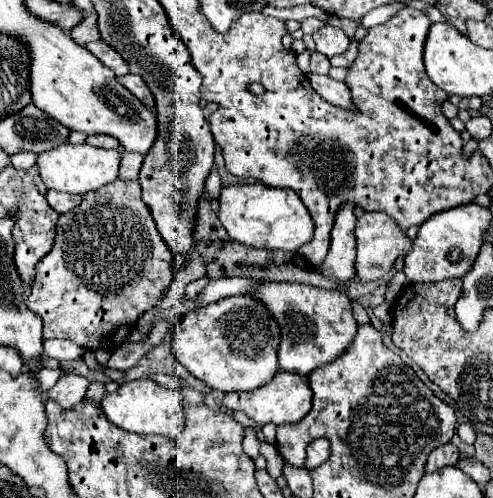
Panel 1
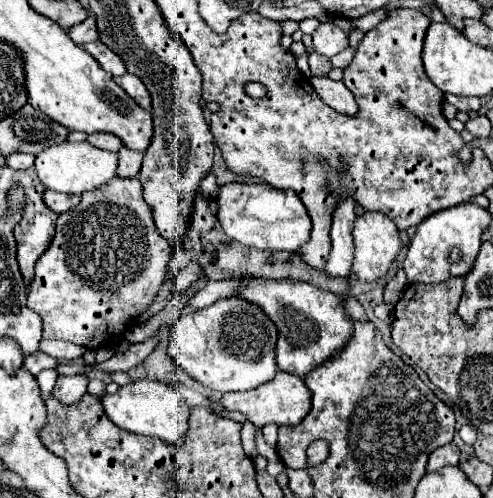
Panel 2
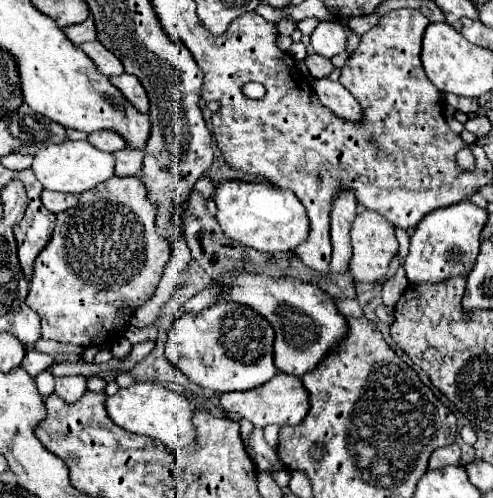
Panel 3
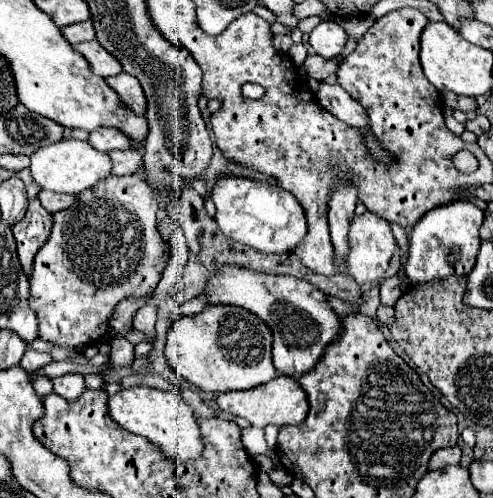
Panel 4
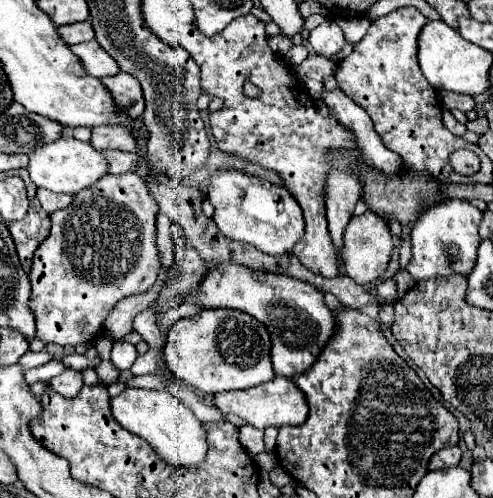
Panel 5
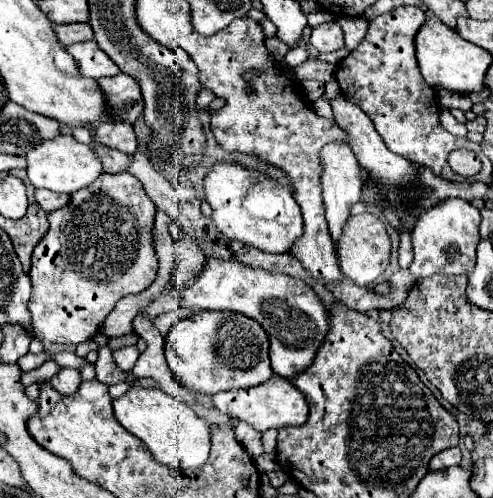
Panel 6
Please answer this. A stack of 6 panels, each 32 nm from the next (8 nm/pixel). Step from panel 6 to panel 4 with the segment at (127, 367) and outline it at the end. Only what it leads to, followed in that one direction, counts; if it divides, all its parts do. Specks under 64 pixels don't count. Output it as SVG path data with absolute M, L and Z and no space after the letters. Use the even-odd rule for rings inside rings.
M118 336L118 338L114 338L112 342L110 342L110 346L112 346L112 350L110 350L110 362L114 364L114 366L128 366L130 362L132 362L132 358L134 358L134 346L126 340L126 338L122 338L122 336Z

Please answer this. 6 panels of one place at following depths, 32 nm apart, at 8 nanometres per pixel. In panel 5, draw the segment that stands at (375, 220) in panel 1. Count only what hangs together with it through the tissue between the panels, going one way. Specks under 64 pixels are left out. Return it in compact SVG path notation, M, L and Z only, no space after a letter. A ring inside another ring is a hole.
M364 212L362 216L352 216L352 220L346 228L346 234L344 234L344 244L346 244L346 248L342 250L342 262L344 262L346 276L350 276L360 286L372 284L382 278L382 274L388 268L392 250L394 250L392 234L390 234L388 222L384 218L380 218L374 212Z

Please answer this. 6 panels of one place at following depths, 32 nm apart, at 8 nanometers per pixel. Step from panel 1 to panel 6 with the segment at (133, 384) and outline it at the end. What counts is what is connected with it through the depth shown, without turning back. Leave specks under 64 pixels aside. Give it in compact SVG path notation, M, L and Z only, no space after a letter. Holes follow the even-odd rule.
M130 388L124 396L112 400L116 420L138 436L160 464L176 470L198 470L210 454L210 424L194 414L182 400L160 388Z

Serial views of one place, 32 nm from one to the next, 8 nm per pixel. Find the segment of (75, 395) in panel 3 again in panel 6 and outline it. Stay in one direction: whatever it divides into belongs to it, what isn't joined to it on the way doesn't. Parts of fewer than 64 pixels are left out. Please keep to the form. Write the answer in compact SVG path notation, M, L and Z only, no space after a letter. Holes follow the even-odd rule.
M62 368L52 380L50 384L64 396L72 396L80 384L82 384L82 378L80 378L80 372L76 372L74 368Z

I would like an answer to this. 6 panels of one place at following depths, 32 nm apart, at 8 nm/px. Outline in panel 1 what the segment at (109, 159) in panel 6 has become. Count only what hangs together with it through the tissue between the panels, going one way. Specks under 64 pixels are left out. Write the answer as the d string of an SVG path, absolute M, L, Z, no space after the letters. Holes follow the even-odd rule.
M124 150L122 152L122 164L120 164L120 178L122 180L138 180L142 160L144 160L144 156Z

